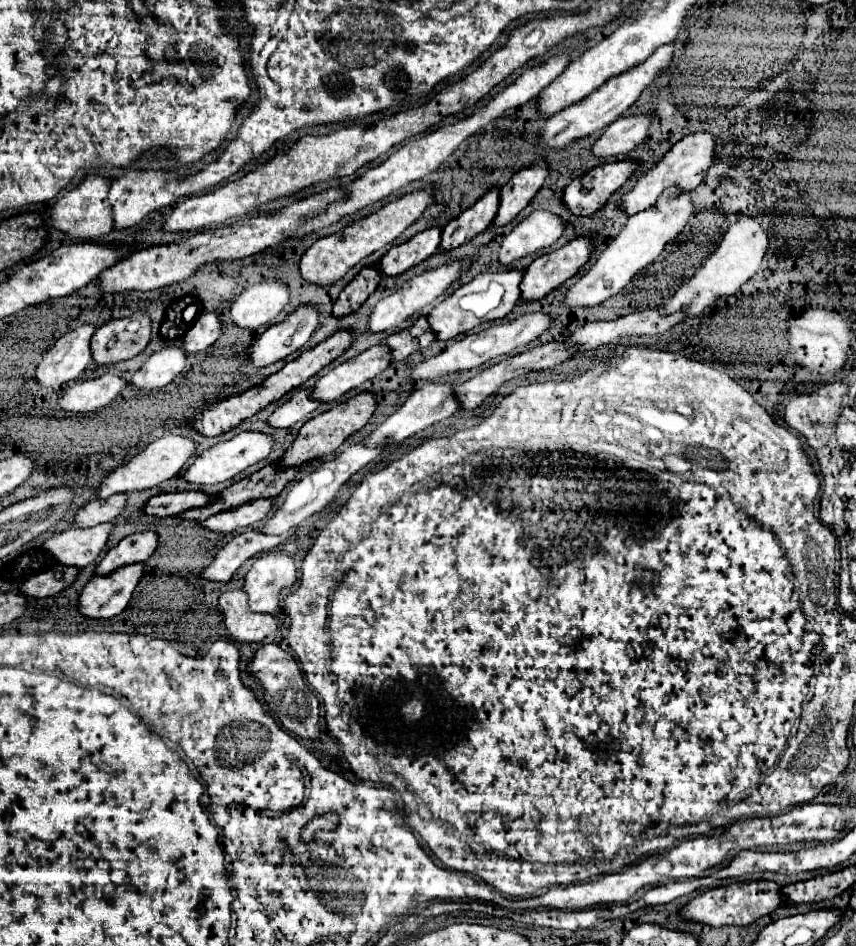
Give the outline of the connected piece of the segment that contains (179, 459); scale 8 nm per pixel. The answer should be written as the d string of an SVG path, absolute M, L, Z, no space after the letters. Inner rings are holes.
M166 434L158 440L154 440L152 444L146 446L146 450L142 450L140 454L136 454L130 462L118 466L116 470L112 470L104 482L98 486L96 496L98 498L108 498L116 492L134 492L134 490L146 490L146 488L154 488L166 480L170 480L172 476L176 476L182 466L196 454L196 442L192 438L184 438L178 434Z

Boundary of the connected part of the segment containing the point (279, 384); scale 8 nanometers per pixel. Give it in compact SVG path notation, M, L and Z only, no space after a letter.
M338 330L338 332L334 332L332 336L328 336L326 340L322 340L318 346L302 352L298 358L294 358L292 362L288 362L280 372L268 376L260 386L256 386L256 388L252 388L252 390L248 390L248 392L244 392L244 394L238 394L238 396L230 396L230 398L226 398L226 400L220 400L220 402L216 402L214 406L206 408L204 412L200 412L200 414L194 418L192 426L194 426L200 434L204 434L204 436L218 436L218 434L222 434L222 432L238 426L242 420L254 416L256 412L260 412L262 408L266 408L270 402L276 402L276 400L280 400L284 394L288 394L290 390L302 386L308 378L312 378L312 376L318 374L324 366L328 366L330 362L334 362L338 356L342 356L342 354L352 346L352 342L354 342L354 334L352 334L350 330Z

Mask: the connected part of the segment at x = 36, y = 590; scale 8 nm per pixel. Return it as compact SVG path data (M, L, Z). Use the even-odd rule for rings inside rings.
M54 566L46 572L30 576L26 582L22 582L20 592L30 598L54 596L54 594L62 592L64 588L68 588L76 580L78 572L80 570L76 570L72 566Z

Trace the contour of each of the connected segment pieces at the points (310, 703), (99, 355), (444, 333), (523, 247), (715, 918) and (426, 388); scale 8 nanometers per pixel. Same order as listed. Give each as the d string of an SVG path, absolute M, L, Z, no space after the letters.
M264 644L258 648L254 660L248 664L248 672L252 672L262 682L266 690L264 700L268 702L270 712L278 716L278 720L288 732L294 732L300 738L312 738L312 740L320 738L322 734L320 702L316 694L304 684L302 672L298 668L298 662L292 658L292 654L288 654L276 644Z
M136 312L132 316L106 322L92 336L94 360L104 366L140 354L150 342L150 330L152 320L148 312Z
M452 294L446 300L442 300L428 314L428 320L430 320L430 326L436 332L438 340L450 340L458 334L464 334L464 332L476 328L476 324L482 322L472 312L464 312L460 308L460 304L456 302L456 298L454 298L454 304L452 304Z
M550 210L530 212L514 230L504 238L500 246L500 262L510 264L522 256L534 254L554 244L564 232L564 222Z
M750 880L750 882L734 882L728 886L712 888L690 900L680 912L684 918L708 924L708 926L746 926L762 916L768 916L778 906L784 904L784 896L780 896L780 886L772 880Z
M428 382L416 390L410 392L410 396L406 398L406 402L384 422L380 424L368 438L366 442L370 446L376 446L376 444L390 444L390 442L402 442L404 438L408 436L414 436L416 432L452 416L454 412L460 410L460 400L456 398L454 394L454 386L452 384L436 384L436 382Z

